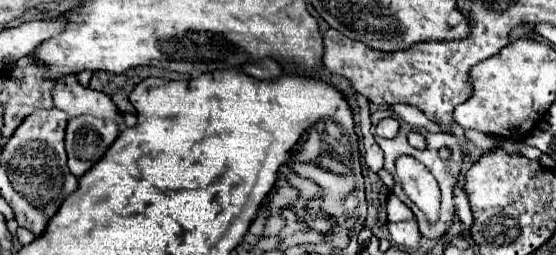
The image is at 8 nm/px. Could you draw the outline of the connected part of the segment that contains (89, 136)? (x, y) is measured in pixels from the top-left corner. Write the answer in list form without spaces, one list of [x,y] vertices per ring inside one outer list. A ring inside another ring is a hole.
[[[91,115],[69,119],[65,147],[71,173],[75,177],[87,173],[105,155],[117,135],[117,123],[105,123],[105,119],[93,119]]]

